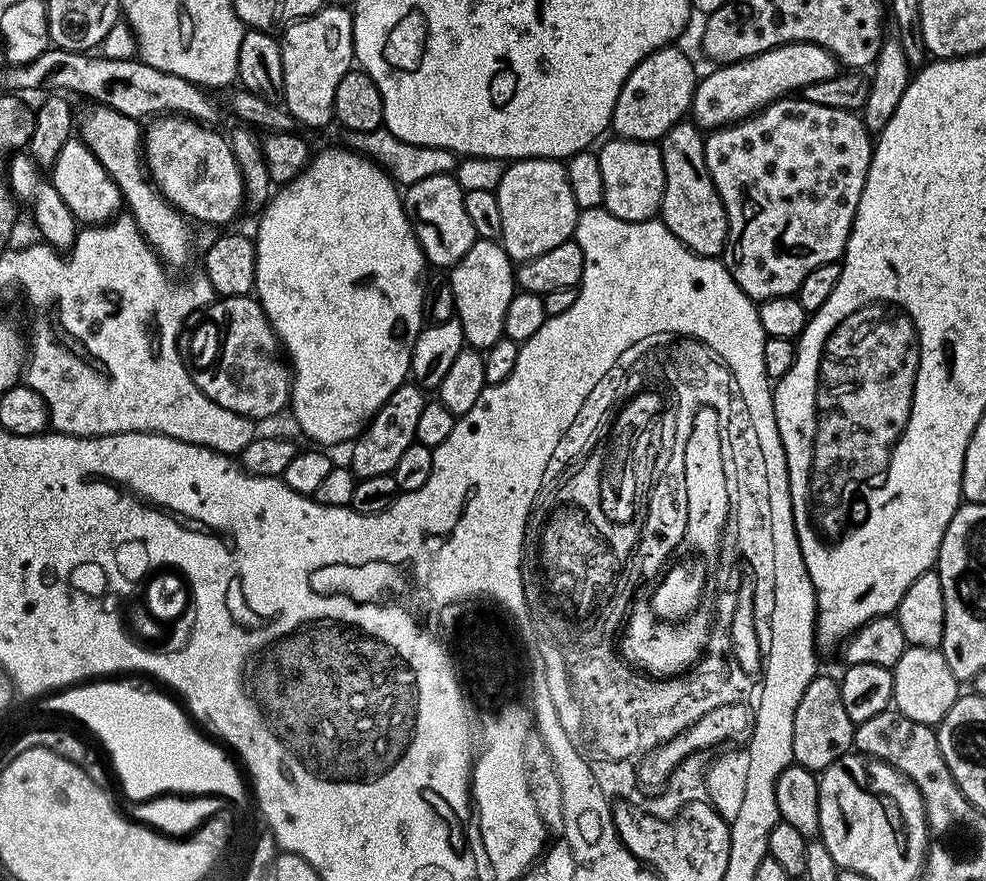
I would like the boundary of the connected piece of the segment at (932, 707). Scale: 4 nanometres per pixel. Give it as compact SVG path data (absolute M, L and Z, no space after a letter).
M909 646L896 663L892 677L895 711L923 724L939 725L940 719L948 713L950 706L954 706L954 702L962 692L961 685L954 678L950 666L946 666L944 653L935 648Z

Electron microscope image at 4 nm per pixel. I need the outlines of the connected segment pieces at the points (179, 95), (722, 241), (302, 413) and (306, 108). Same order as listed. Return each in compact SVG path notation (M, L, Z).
M50 46L38 58L25 64L7 69L4 76L5 89L17 90L22 87L43 87L47 90L63 90L65 93L81 92L92 102L105 108L118 110L118 114L137 118L155 118L161 114L186 116L199 122L212 122L218 111L218 104L207 91L197 84L191 84L178 74L170 74L144 63L139 58L131 60L109 60L103 54L71 52Z
M681 122L674 125L658 141L664 171L664 193L658 213L665 226L694 254L719 257L728 242L728 219L722 198L706 170L705 133L695 123Z
M338 146L338 148L328 148L317 156L315 153L309 159L308 165L269 199L259 216L260 225L256 228L256 236L254 235L256 245L254 295L259 300L270 326L276 332L276 339L280 341L290 361L290 413L292 412L293 418L296 419L297 426L313 440L313 445L328 446L324 444L344 443L347 445L355 441L356 437L367 428L369 420L398 390L398 386L409 379L414 342L426 324L424 318L426 261L420 243L412 232L412 224L404 212L401 189L396 180L379 163L366 155Z
M321 7L313 16L285 27L280 40L282 54L283 107L304 128L324 128L333 123L334 94L338 82L354 64L352 50L353 13L344 8Z

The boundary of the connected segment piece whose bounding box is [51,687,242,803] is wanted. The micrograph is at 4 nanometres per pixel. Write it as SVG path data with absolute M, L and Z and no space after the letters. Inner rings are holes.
M99 687L99 688L86 688L84 691L72 692L71 695L61 696L59 699L54 697L51 699L51 706L54 706L54 710L57 714L68 716L74 716L78 721L82 722L90 731L94 732L95 736L102 742L103 746L106 748L107 752L110 754L112 760L111 767L113 768L114 774L118 776L119 785L123 790L125 797L130 800L148 800L153 793L159 791L170 790L172 792L176 790L191 789L196 790L198 793L213 792L213 794L218 795L224 792L232 798L236 798L236 803L242 800L242 790L240 790L240 782L234 774L234 770L228 766L228 762L214 750L210 748L208 744L204 744L200 738L198 738L197 733L191 732L188 725L184 723L183 717L180 716L176 708L173 708L167 699L161 699L159 694L157 696L144 695L142 690L133 691L131 688L121 688L121 687Z

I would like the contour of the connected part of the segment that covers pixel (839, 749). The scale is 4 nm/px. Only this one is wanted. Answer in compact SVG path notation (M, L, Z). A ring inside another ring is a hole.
M818 674L806 686L806 694L802 694L802 702L798 702L798 710L794 710L794 746L792 759L817 774L830 767L838 758L853 751L852 733L854 725L842 706L842 694L839 683L824 674Z

